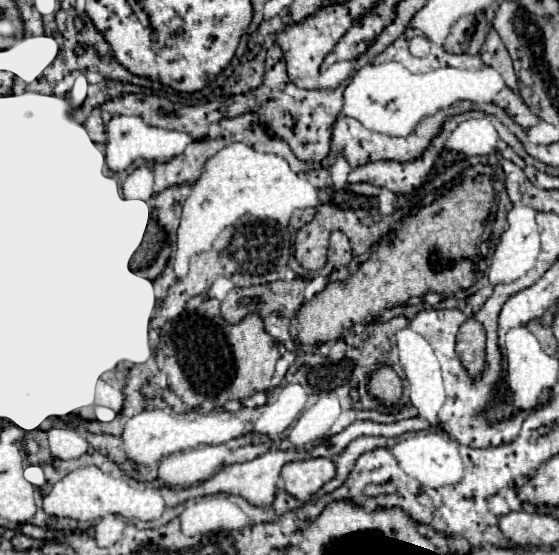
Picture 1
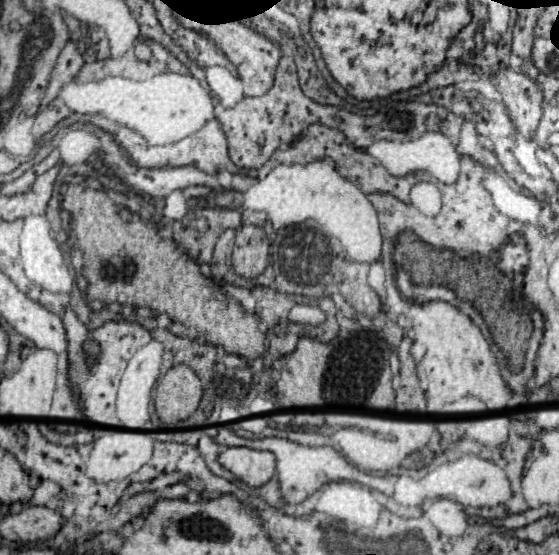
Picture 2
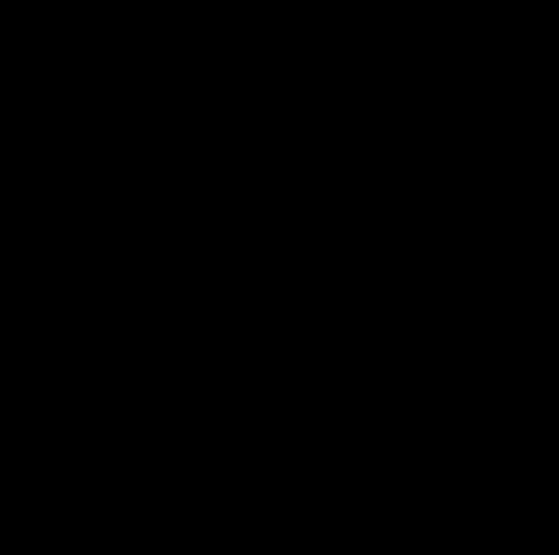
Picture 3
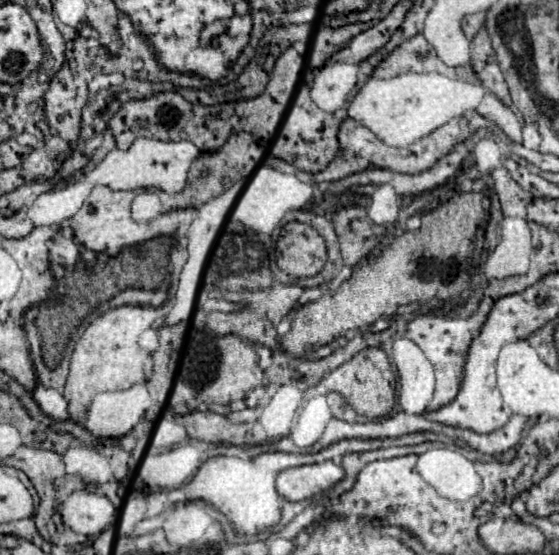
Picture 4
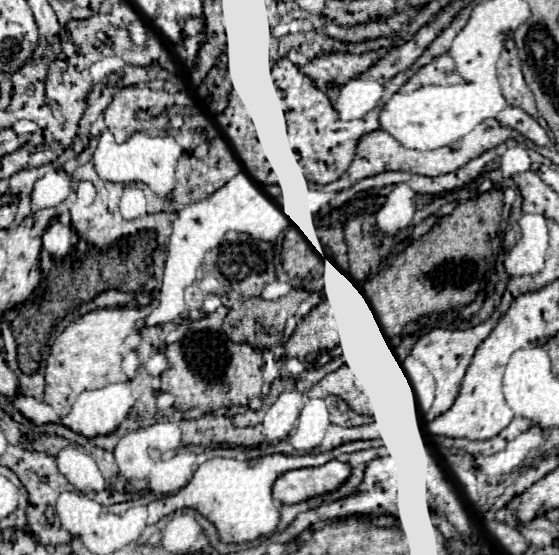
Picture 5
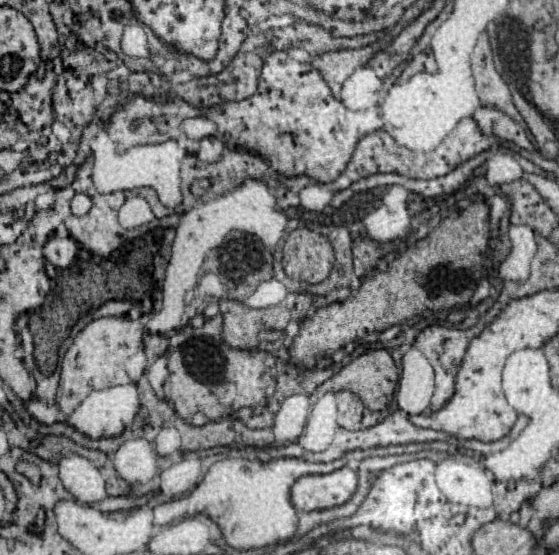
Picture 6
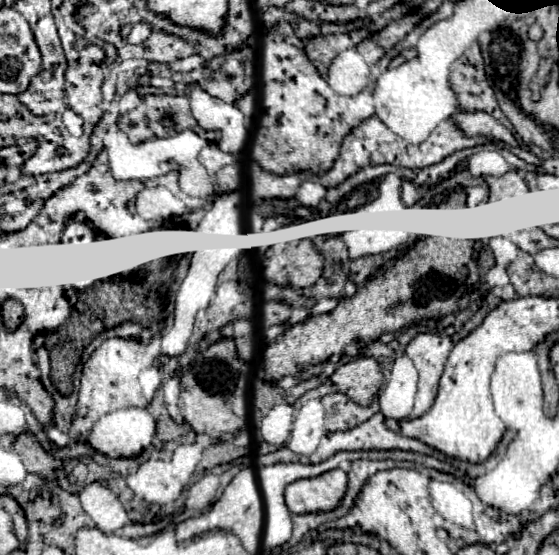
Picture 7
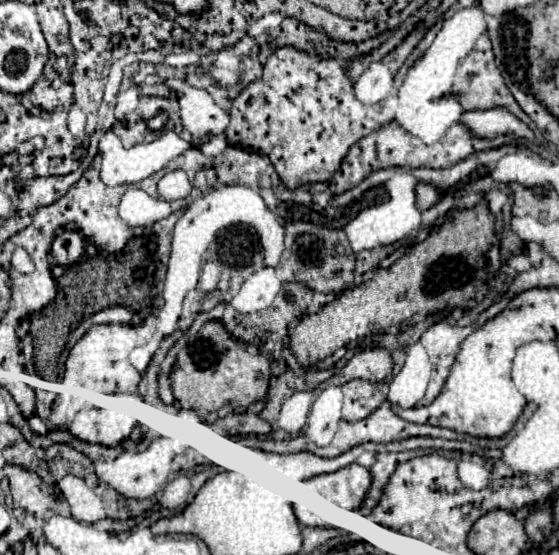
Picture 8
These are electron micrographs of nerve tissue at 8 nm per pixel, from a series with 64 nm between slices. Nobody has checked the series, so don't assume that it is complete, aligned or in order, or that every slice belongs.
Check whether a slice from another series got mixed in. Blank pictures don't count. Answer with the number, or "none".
none

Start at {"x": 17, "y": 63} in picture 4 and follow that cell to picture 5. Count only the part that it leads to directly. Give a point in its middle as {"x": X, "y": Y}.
{"x": 6, "y": 32}

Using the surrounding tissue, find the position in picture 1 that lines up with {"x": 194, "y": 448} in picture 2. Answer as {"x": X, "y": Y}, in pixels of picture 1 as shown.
{"x": 364, "y": 460}

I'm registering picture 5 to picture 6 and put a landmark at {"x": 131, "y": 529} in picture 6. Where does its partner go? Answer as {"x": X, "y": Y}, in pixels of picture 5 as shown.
{"x": 127, "y": 528}

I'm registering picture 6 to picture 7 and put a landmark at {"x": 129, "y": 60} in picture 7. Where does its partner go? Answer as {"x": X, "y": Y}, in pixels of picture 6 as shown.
{"x": 125, "y": 66}

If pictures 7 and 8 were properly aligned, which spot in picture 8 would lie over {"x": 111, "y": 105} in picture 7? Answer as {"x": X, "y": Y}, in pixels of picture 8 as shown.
{"x": 109, "y": 103}

